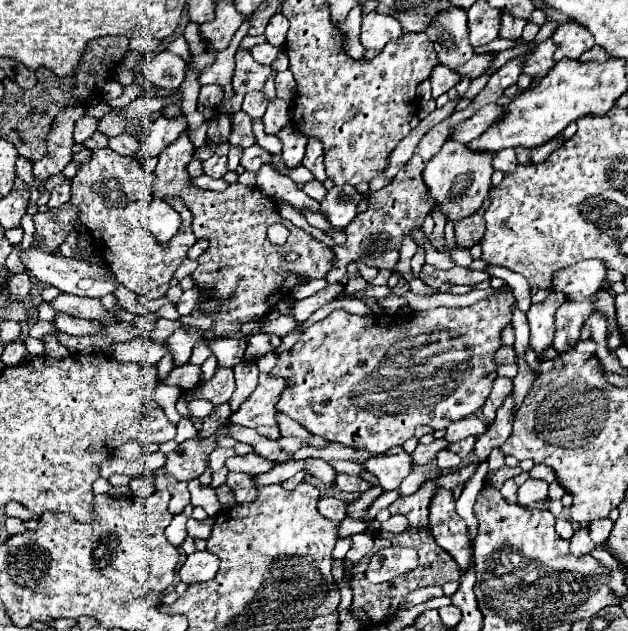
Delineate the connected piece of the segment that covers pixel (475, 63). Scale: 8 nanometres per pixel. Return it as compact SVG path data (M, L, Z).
M496 52L478 54L472 60L468 60L468 64L464 64L464 68L460 68L460 74L468 76L468 78L478 78L478 76L482 76L492 66L494 58L496 58Z

